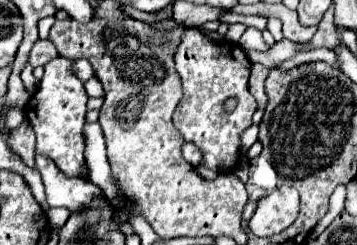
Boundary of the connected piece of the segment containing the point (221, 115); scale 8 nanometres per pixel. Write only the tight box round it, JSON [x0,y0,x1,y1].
[173,27,257,171]

